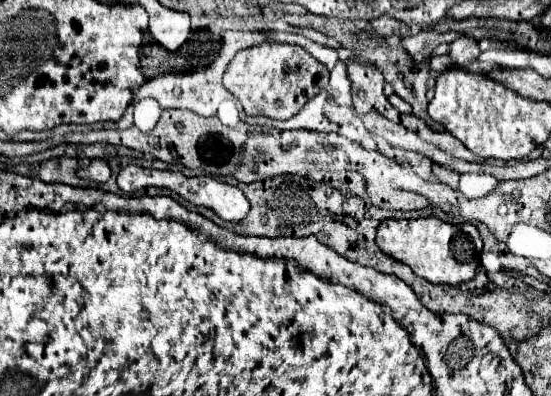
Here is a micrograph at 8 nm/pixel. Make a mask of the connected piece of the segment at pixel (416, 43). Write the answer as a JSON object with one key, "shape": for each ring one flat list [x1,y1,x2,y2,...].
{"shape":[[417,31,409,37,403,39,403,47,409,51,411,59,415,63,427,61,433,55,433,49,439,43,451,43,457,37,461,37,461,33,435,33,435,31]]}

